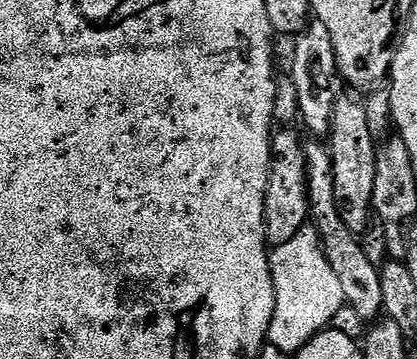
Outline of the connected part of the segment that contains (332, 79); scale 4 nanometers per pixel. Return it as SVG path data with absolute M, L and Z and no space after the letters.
M313 18L306 30L295 38L294 55L292 57L292 85L296 96L294 102L299 122L304 122L312 137L327 137L332 134L332 118L334 105L342 98L343 80L336 67L336 54L333 42L326 25Z

